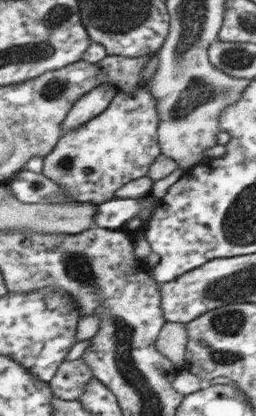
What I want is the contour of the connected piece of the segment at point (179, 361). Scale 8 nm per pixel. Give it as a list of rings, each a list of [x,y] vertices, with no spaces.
[[[166,322],[159,333],[158,349],[182,371],[187,368],[189,333],[184,323]]]

